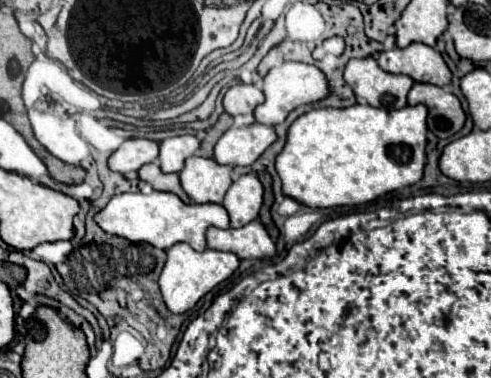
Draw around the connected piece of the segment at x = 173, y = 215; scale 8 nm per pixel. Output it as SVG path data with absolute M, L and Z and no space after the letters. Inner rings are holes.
M152 191L150 195L144 193L120 193L114 195L108 205L94 215L94 221L110 235L124 237L132 243L150 243L158 249L168 249L174 243L188 243L196 251L206 249L206 229L210 225L228 229L228 213L222 205L216 203L182 203L182 199L174 193L166 191Z

